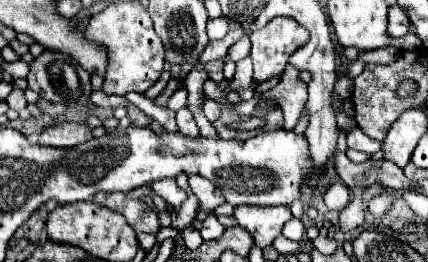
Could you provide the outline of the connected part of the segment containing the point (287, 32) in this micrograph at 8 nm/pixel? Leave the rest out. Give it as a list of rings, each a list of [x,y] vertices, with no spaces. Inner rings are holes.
[[[279,17],[271,19],[263,29],[251,33],[251,57],[253,57],[253,79],[265,81],[273,75],[281,75],[287,59],[295,49],[309,41],[307,29],[295,19]]]

